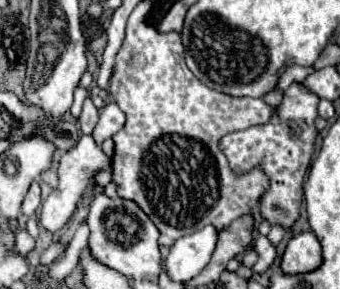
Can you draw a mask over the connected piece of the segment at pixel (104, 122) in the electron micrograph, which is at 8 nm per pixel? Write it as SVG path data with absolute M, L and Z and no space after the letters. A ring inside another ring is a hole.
M109 102L109 104L105 104L101 108L99 122L97 122L97 126L95 126L95 130L93 130L91 136L93 136L93 140L97 144L103 144L103 140L107 140L115 132L119 132L123 128L123 124L125 124L125 114L121 112L121 108L117 104Z

